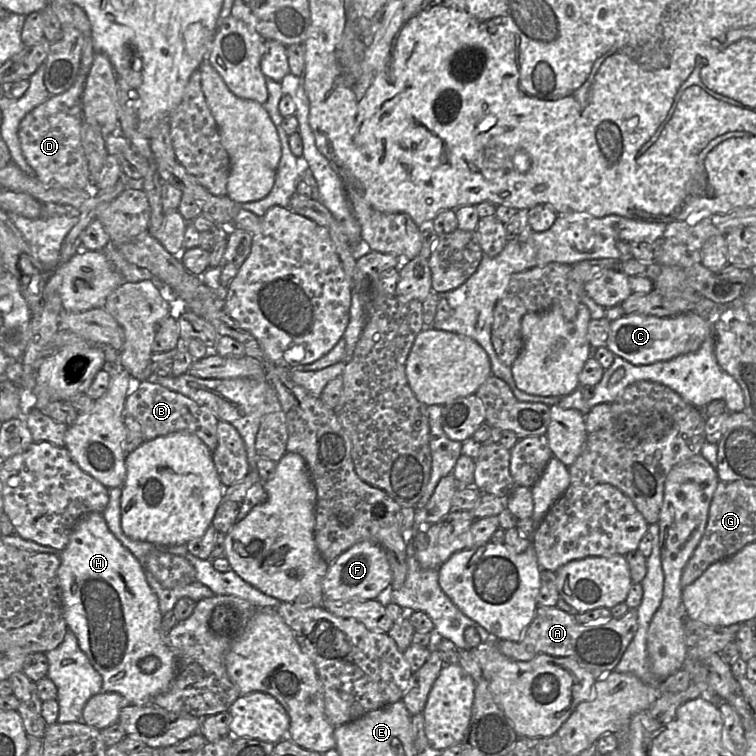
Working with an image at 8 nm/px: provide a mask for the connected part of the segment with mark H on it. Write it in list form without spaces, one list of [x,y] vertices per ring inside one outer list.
[[[102,513],[83,517],[74,527],[67,546],[59,552],[59,588],[67,627],[78,641],[91,665],[103,679],[102,691],[116,692],[135,706],[153,704],[153,699],[167,692],[176,675],[172,650],[162,632],[163,614],[156,594],[147,583],[144,567],[110,531]]]

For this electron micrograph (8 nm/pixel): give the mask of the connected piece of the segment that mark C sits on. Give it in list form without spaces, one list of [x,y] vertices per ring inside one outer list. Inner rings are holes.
[[[692,311],[671,317],[630,314],[610,322],[606,348],[633,365],[648,365],[697,351],[712,330],[711,321]]]

